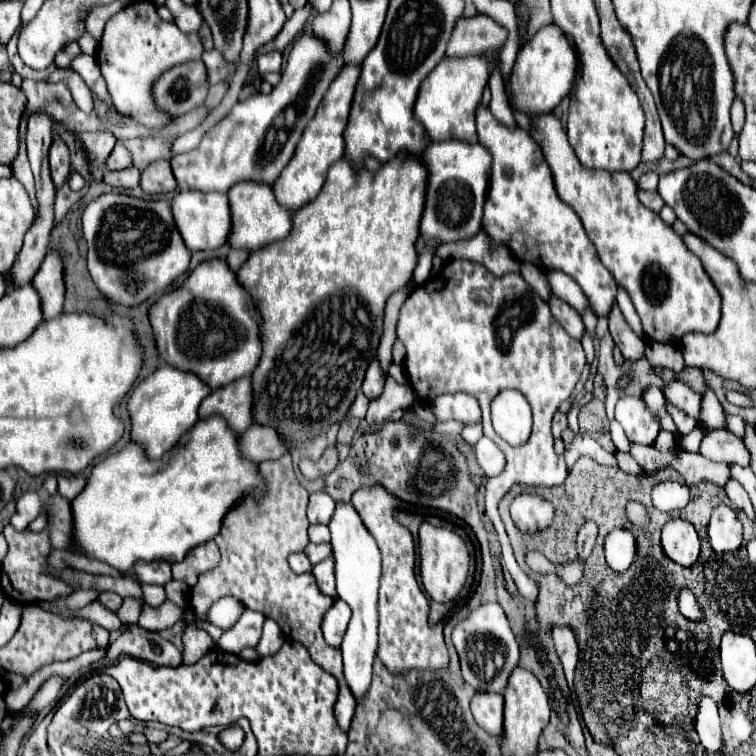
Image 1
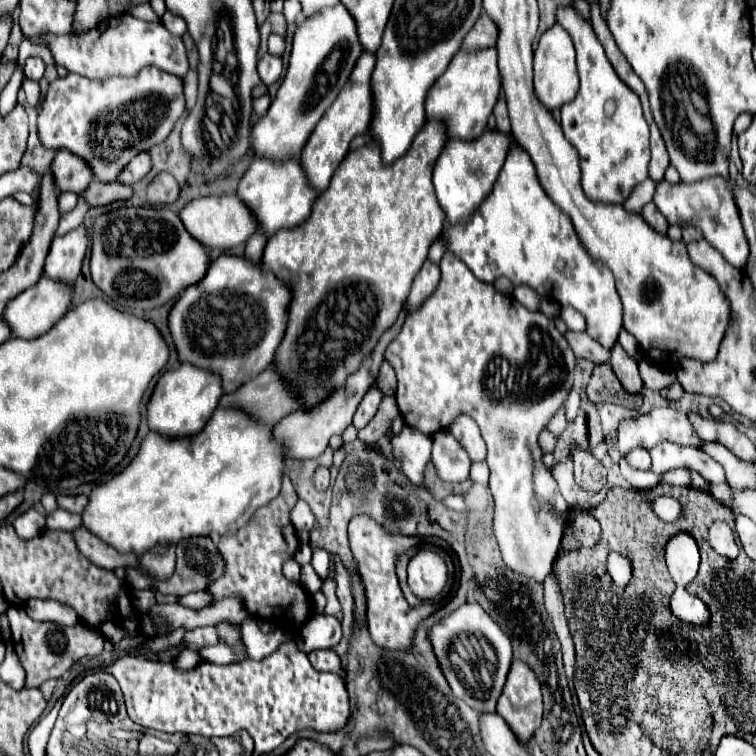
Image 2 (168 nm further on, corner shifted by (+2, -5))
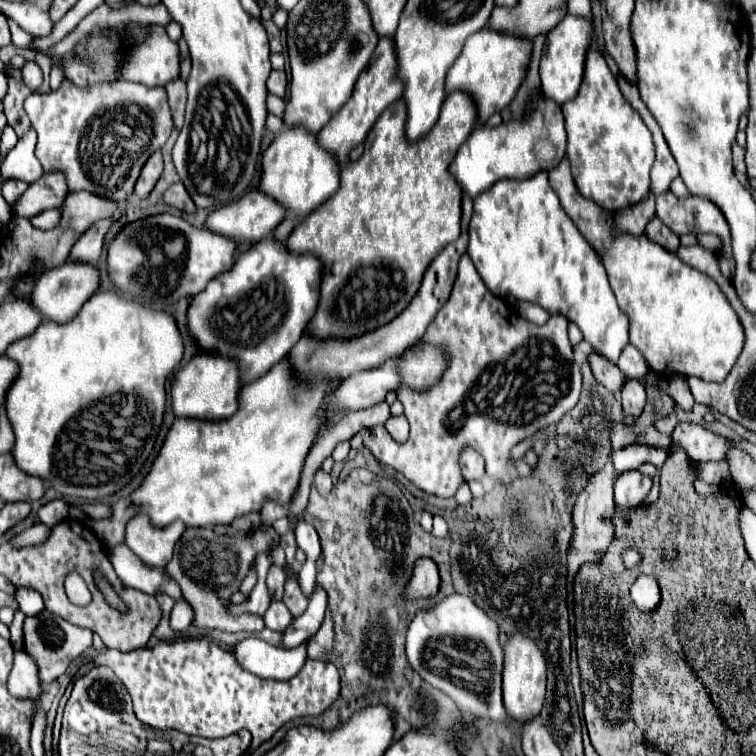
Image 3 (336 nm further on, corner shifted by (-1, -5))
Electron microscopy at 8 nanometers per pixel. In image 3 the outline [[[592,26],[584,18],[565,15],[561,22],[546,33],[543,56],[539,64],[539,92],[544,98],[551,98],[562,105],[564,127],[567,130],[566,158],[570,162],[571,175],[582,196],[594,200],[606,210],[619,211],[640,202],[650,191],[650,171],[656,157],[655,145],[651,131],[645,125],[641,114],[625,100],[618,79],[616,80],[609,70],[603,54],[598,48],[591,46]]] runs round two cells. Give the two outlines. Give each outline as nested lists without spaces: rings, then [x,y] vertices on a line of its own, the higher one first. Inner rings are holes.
[[[565,15],[557,25],[546,33],[546,42],[542,51],[539,76],[541,78],[540,93],[544,98],[562,105],[573,100],[578,94],[583,81],[584,64],[588,48],[592,45],[592,26],[588,20],[578,16]]]
[[[590,46],[586,53],[581,87],[573,100],[562,104],[562,114],[567,130],[566,158],[570,162],[571,175],[577,188],[582,196],[594,200],[606,210],[619,211],[640,202],[650,191],[650,171],[656,152],[651,131],[645,125],[641,114],[625,100],[618,79],[615,79],[609,69],[603,54],[598,48]]]

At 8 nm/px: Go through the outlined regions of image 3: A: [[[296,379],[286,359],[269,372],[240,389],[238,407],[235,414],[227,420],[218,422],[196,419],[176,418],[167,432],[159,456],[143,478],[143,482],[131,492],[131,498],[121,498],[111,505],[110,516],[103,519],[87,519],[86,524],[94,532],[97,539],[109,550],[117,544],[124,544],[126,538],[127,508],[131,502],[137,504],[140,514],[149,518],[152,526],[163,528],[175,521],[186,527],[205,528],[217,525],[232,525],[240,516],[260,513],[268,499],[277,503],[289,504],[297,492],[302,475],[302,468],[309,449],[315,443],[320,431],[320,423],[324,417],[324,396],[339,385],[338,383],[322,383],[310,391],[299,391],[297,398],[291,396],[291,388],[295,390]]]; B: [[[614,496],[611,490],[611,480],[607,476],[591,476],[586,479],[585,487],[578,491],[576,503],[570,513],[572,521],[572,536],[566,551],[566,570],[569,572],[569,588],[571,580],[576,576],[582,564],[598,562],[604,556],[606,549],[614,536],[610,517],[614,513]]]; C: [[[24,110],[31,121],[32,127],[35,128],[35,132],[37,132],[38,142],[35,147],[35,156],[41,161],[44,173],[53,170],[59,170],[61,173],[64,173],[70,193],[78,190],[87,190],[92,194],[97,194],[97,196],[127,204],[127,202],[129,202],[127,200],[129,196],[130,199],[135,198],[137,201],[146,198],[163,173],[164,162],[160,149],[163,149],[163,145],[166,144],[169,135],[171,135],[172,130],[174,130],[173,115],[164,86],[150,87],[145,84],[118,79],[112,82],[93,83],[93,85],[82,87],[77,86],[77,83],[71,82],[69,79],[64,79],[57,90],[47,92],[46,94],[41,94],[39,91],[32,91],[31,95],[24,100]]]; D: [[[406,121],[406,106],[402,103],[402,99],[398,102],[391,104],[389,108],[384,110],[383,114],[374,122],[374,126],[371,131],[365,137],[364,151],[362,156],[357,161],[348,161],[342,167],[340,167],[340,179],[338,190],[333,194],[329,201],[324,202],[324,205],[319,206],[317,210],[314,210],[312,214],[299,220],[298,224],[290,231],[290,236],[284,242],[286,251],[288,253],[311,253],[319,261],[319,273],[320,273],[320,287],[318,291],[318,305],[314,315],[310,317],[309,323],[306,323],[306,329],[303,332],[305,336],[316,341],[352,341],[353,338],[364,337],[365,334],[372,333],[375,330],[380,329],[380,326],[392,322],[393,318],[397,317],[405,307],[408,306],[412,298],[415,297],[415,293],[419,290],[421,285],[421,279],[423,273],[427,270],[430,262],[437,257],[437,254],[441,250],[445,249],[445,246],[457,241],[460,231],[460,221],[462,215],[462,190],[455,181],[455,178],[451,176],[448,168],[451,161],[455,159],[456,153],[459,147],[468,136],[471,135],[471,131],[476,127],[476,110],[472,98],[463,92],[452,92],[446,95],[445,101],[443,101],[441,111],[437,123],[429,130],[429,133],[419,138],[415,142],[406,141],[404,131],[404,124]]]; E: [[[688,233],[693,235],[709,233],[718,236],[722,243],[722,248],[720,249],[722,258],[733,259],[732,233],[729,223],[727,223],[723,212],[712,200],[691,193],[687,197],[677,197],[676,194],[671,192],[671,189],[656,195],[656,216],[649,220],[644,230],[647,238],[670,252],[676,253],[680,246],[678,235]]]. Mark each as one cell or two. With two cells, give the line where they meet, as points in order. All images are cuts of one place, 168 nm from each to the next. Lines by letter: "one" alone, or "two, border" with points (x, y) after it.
A: one
B: one
C: two, border (159, 150), (157, 149), (144, 162), (133, 186), (133, 197)
D: one
E: two, border (656, 216), (667, 226), (677, 235)

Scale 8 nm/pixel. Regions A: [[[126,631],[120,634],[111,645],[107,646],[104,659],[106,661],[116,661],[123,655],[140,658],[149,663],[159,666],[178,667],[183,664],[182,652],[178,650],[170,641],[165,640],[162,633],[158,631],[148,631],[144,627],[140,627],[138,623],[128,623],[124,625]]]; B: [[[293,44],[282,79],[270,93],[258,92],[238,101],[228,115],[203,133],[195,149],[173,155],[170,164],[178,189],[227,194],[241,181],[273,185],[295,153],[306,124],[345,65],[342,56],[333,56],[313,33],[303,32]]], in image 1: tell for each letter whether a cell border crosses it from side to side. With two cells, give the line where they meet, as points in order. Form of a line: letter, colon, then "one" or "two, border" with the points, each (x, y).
A: one
B: one

